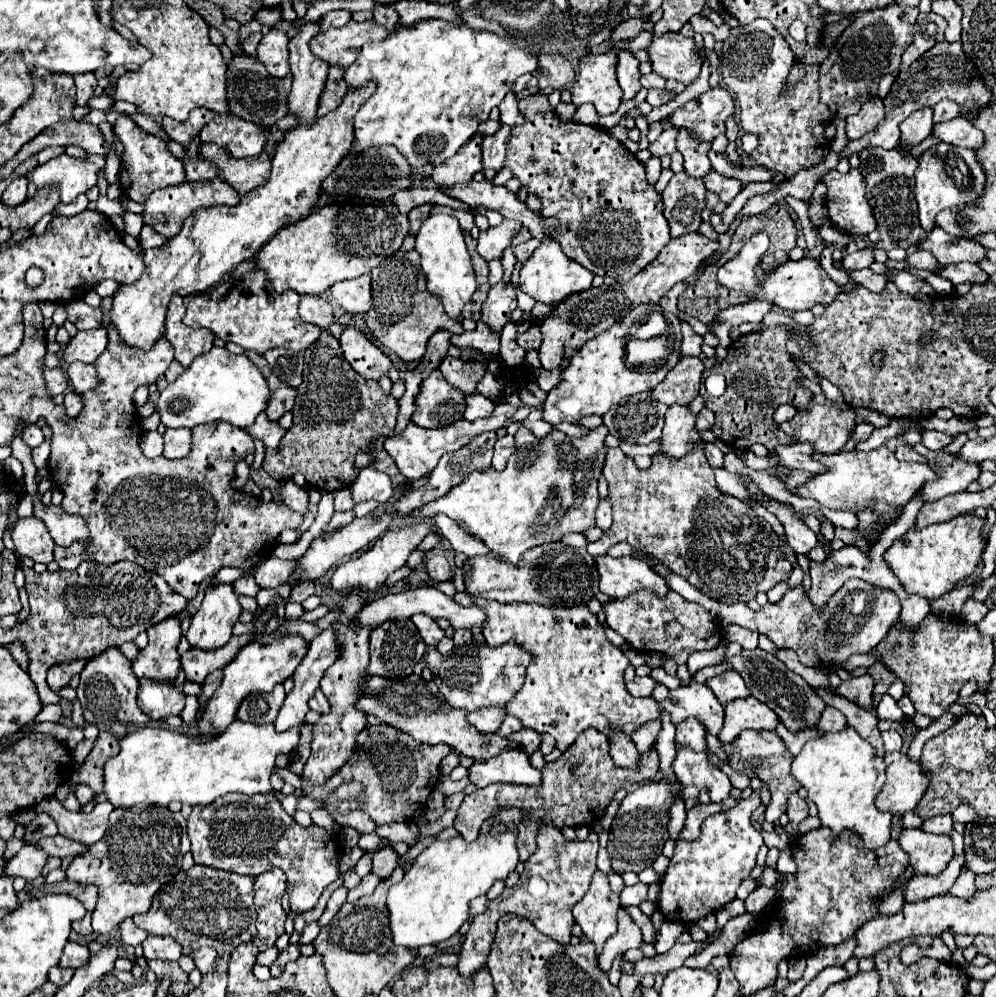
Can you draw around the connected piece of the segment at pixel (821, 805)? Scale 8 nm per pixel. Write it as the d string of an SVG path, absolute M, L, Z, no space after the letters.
M846 726L840 732L810 738L792 762L792 776L808 790L808 798L818 806L822 826L832 828L834 834L852 830L864 838L868 848L874 850L890 840L892 814L880 812L874 806L874 798L886 780L884 768L884 760L876 756L872 744Z

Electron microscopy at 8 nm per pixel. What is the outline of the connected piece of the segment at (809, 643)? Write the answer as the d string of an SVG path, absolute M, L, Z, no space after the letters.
M652 558L650 564L656 568L656 572L660 572L660 576L666 578L672 590L676 590L686 600L704 606L720 628L726 628L728 624L740 624L744 628L766 634L778 648L792 648L798 654L800 662L812 668L836 666L846 662L852 654L870 652L886 638L892 624L896 624L900 616L900 602L892 590L876 588L860 578L846 580L842 588L832 594L832 600L828 600L828 604L822 610L818 610L812 604L808 592L804 590L804 584L798 584L796 588L788 588L788 592L776 604L766 604L762 610L752 612L744 602L722 604L718 600L704 596L698 588L690 586L682 576L676 576L668 568L664 568L656 558Z

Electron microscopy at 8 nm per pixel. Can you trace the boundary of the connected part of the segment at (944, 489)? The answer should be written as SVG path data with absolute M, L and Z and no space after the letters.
M920 442L914 444L912 448L928 458L928 466L938 476L934 482L924 484L924 488L920 488L920 492L916 494L916 498L920 498L922 502L936 502L944 496L962 492L968 488L970 482L974 482L980 476L978 464L960 462L952 454L944 454L944 452L930 452Z

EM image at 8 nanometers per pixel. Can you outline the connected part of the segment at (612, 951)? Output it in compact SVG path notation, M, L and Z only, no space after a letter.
M622 908L618 910L618 932L604 944L600 956L598 956L598 962L600 962L600 968L604 972L610 972L612 968L612 962L626 950L630 948L638 948L642 944L642 932L640 928L636 926L636 922L628 916L628 912L624 912Z

